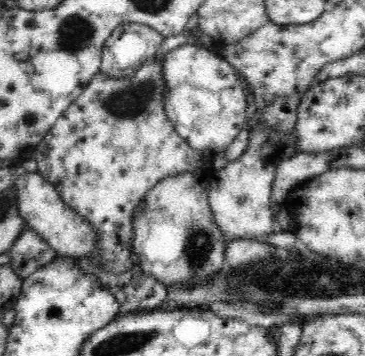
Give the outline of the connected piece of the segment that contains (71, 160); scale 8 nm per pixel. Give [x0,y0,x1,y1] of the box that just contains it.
[31,57,204,273]

